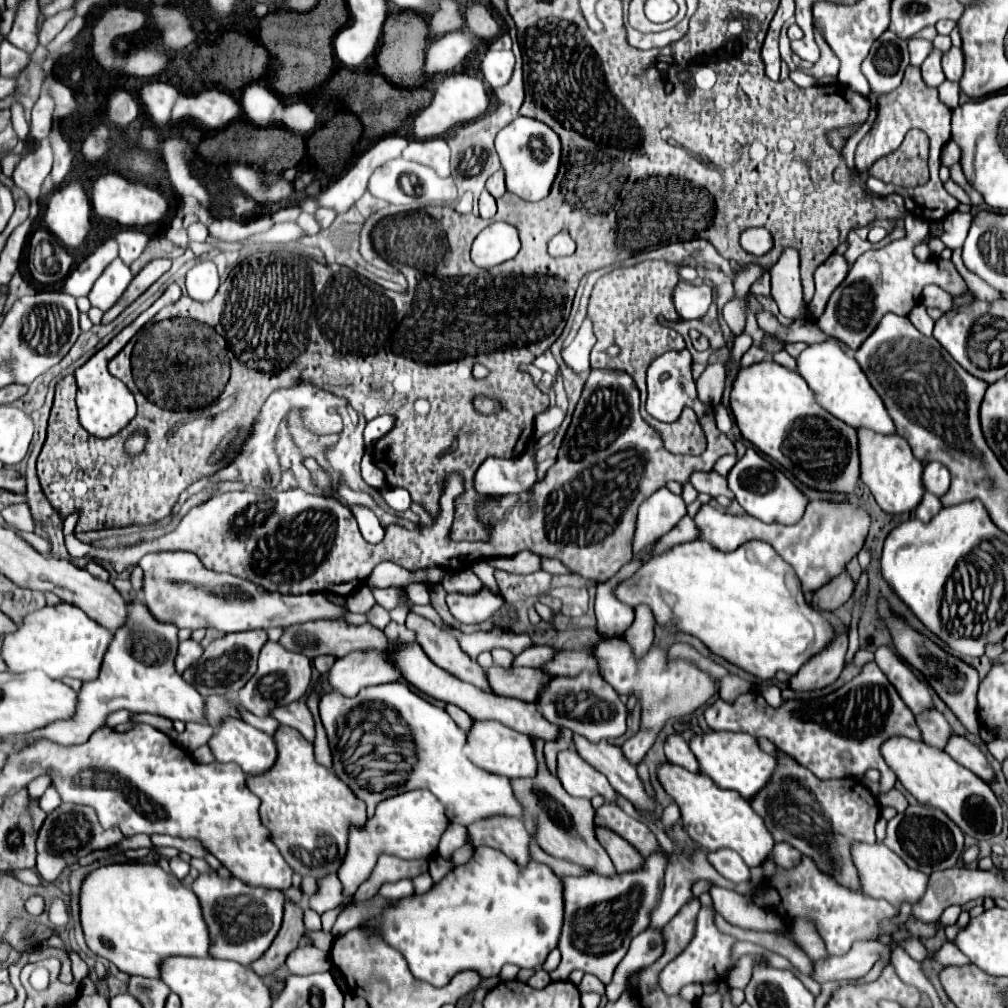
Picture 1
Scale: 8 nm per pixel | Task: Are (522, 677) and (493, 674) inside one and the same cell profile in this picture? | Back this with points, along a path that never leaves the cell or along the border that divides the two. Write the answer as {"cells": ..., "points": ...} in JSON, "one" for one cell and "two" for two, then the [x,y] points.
{"cells":"one","points":[[507,679]]}

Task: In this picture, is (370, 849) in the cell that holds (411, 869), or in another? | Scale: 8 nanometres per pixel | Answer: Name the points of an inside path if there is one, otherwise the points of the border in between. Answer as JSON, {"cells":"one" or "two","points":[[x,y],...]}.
{"cells":"two","points":[[353,897],[360,884],[363,884],[372,875],[380,854],[389,854],[390,856],[409,861],[419,859],[430,860]]}

